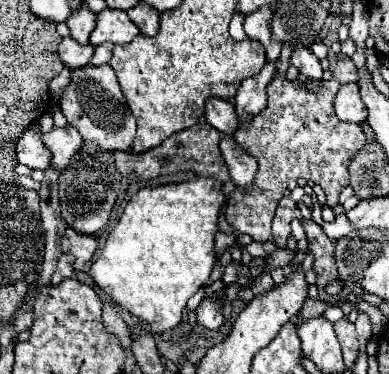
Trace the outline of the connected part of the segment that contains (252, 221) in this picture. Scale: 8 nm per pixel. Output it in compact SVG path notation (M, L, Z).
M274 78L268 84L268 106L252 118L250 126L240 126L234 134L242 150L256 158L258 174L252 194L240 194L240 190L234 190L228 198L226 220L232 226L232 234L216 234L216 252L220 256L236 244L241 234L250 234L254 242L272 240L270 222L278 202L284 196L288 180L314 180L314 184L326 192L328 206L334 208L338 204L342 188L348 186L348 162L366 142L366 136L358 124L342 122L334 114L332 102L338 88L340 82L336 78L328 82L308 78L290 82L286 78Z

